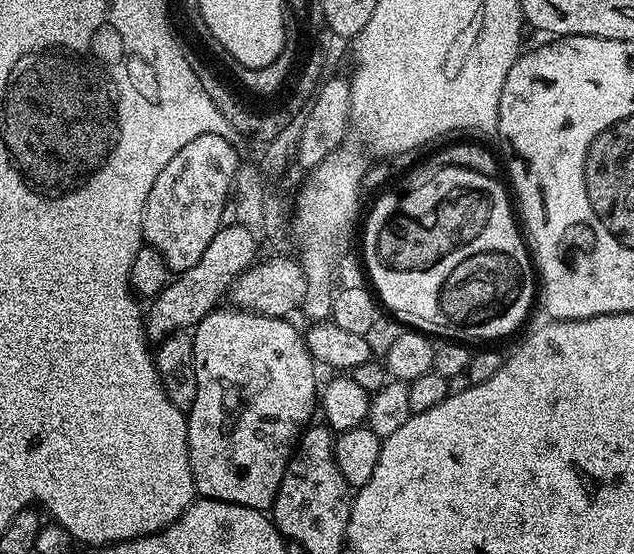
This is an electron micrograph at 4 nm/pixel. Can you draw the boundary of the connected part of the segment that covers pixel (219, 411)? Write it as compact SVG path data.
M220 306L209 312L203 320L195 324L191 336L190 358L196 373L196 399L186 412L187 430L185 432L185 447L189 453L189 465L193 487L204 499L216 499L233 505L245 505L249 509L267 513L277 497L277 489L281 485L281 477L287 468L287 461L291 458L297 440L305 428L312 422L311 414L317 411L317 383L315 387L315 370L317 364L312 359L307 341L302 330L298 331L290 322L290 318L274 319L268 315L261 315L246 309L236 309L234 306Z

